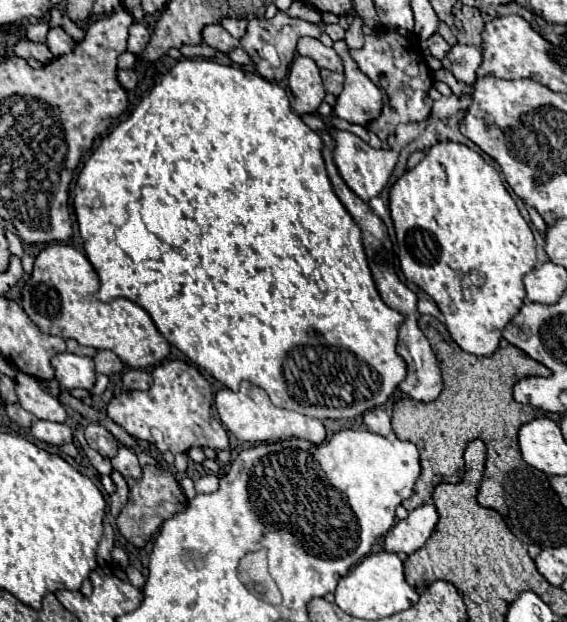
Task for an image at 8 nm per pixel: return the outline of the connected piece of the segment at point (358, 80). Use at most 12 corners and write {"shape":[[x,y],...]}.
{"shape":[[344,41],[334,49],[346,79],[330,119],[366,127],[380,115],[382,91],[358,71]]}

